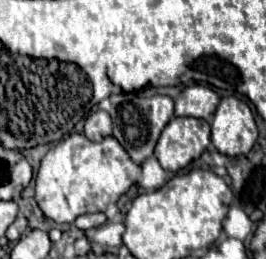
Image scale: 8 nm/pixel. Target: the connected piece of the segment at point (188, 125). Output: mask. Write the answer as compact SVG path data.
M174 117L156 145L156 159L166 171L178 171L198 159L210 145L210 125L196 117Z

